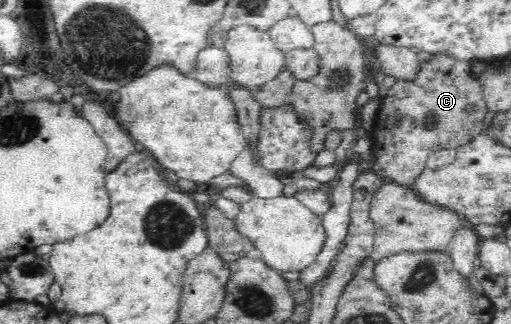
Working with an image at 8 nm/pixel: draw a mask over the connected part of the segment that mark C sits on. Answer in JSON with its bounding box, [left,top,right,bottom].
[370,51,486,186]

